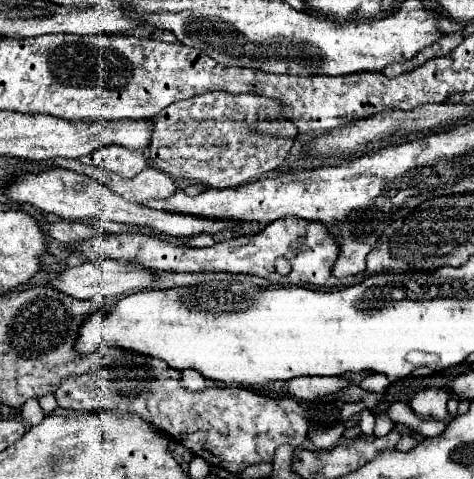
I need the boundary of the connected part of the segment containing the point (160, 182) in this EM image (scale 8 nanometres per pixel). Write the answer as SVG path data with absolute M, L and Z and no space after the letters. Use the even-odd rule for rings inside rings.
M53 158L51 162L59 168L71 168L81 174L87 174L87 176L95 178L97 182L105 184L107 188L111 188L115 194L119 194L125 200L135 202L135 204L141 204L151 198L157 198L157 200L169 198L177 190L173 180L169 178L169 174L155 170L155 168L145 168L141 174L137 174L133 178L121 178L119 174L109 174L109 170L97 170L97 166L81 166L79 160Z

